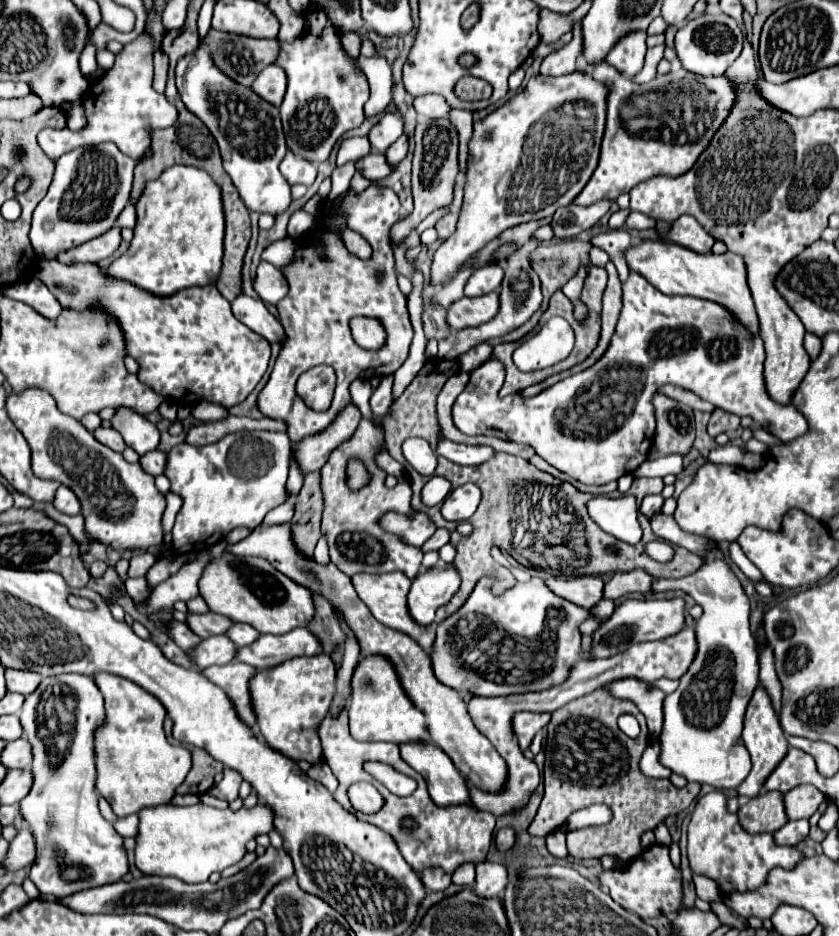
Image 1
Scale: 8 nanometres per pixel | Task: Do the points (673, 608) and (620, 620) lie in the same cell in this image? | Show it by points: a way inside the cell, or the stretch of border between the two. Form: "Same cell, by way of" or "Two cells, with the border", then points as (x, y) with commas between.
Same cell, by way of (646, 609)

